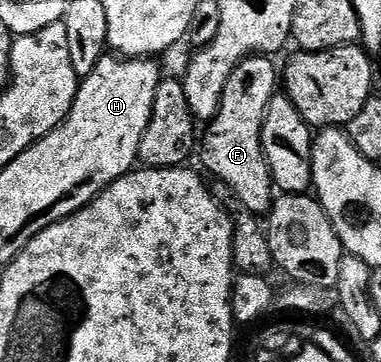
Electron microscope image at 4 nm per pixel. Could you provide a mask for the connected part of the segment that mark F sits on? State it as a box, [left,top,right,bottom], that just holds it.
[197,55,279,215]

